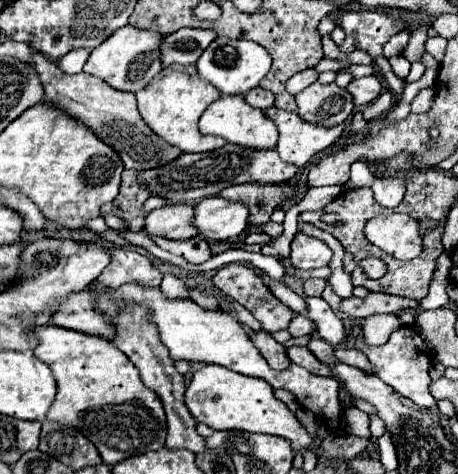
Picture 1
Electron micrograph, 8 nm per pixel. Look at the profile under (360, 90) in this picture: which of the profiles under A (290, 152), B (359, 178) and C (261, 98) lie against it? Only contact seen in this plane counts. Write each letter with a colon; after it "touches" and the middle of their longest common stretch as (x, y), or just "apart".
A: apart
B: apart
C: apart

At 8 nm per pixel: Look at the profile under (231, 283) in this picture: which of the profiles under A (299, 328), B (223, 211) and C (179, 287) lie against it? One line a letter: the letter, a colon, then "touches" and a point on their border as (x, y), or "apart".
A: touches (289, 322)
B: apart
C: apart

